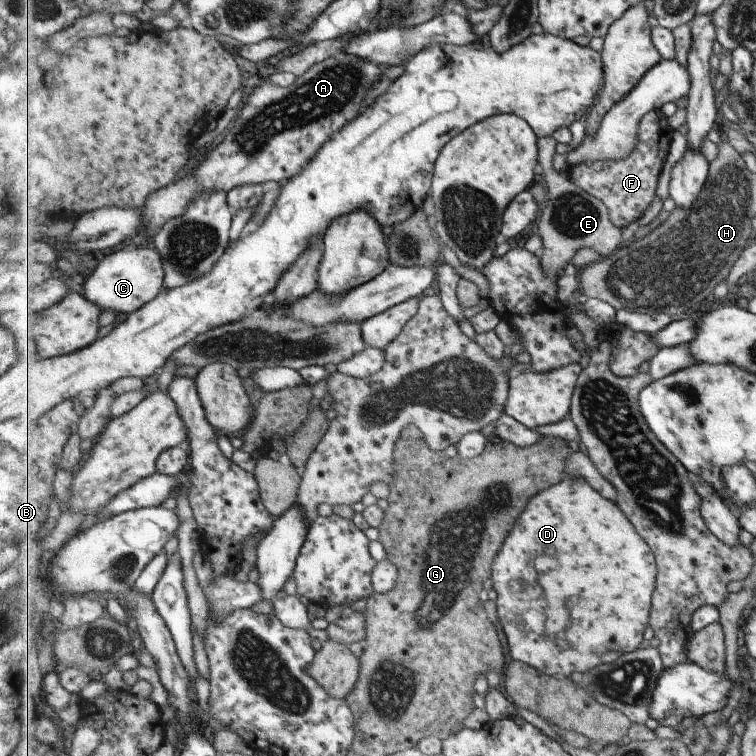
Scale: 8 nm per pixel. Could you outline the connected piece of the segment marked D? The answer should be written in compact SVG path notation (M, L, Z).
M565 478L560 484L553 486L540 494L537 494L523 510L510 537L504 543L501 554L497 556L495 568L493 568L493 580L497 592L499 592L498 622L505 628L511 658L514 661L533 666L536 670L553 677L576 677L587 673L601 664L609 664L617 661L621 656L630 654L640 647L647 645L645 642L645 630L650 626L653 610L653 594L656 592L656 580L658 576L658 565L656 555L645 542L643 536L635 530L631 520L616 503L605 499L585 478Z

